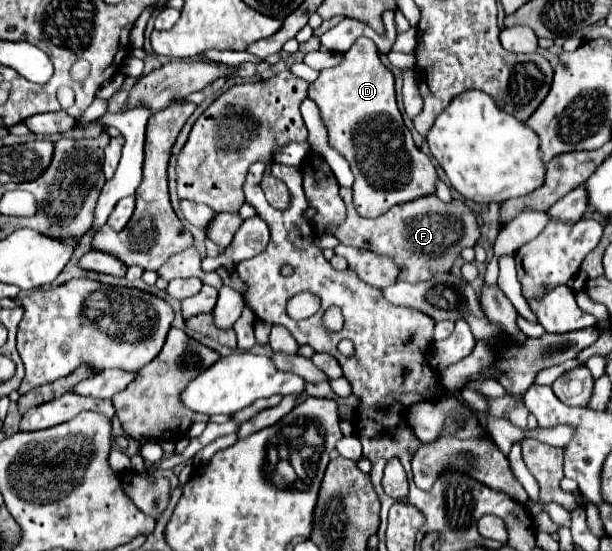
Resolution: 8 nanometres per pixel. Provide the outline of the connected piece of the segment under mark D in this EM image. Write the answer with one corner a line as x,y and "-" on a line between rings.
360,37
352,49
344,53
344,59
340,65
320,71
320,77
310,85
308,97
318,105
322,121
328,129
328,143
332,149
336,149
340,155
346,157
346,161
352,167
352,173
356,177
352,191
354,191
354,207
362,217
378,217
386,213
390,207
414,201
418,197
434,195
436,193
436,169
428,155
424,155
412,141
410,131
406,129
402,115
396,105
394,97
394,75
382,65
378,49
374,41
368,37

